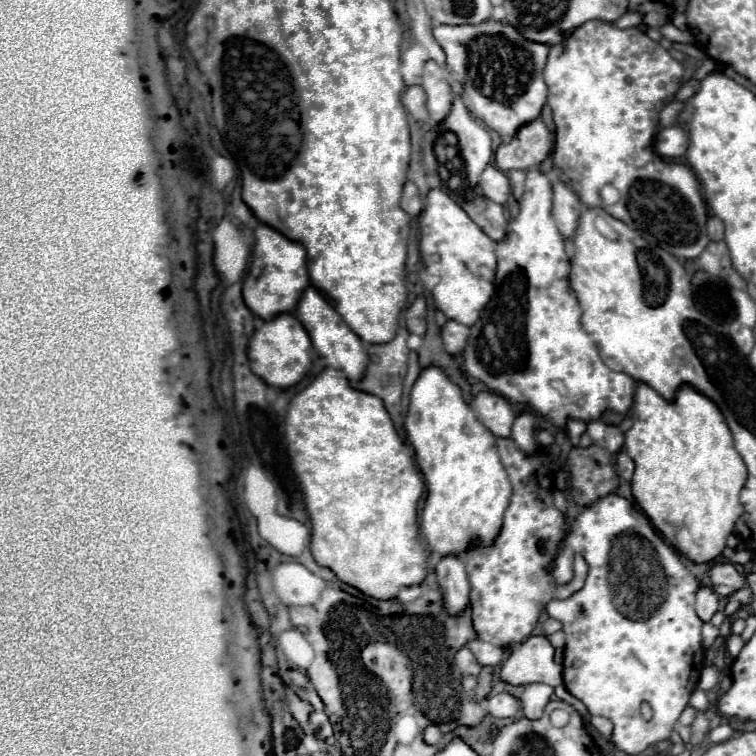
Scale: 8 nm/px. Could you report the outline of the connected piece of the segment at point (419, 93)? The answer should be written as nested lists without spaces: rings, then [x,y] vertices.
[[[409,86],[405,90],[405,94],[401,96],[401,102],[405,106],[405,110],[415,118],[415,120],[429,120],[429,114],[427,114],[427,108],[425,108],[425,94],[423,94],[423,88],[421,86]]]

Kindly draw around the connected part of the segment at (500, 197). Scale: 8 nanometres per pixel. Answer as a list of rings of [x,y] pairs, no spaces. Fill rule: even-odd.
[[[487,166],[481,174],[481,180],[479,180],[479,186],[481,186],[481,192],[485,198],[497,202],[497,204],[505,204],[509,194],[511,194],[511,184],[509,184],[509,178],[505,172],[501,172],[499,168],[495,166]]]

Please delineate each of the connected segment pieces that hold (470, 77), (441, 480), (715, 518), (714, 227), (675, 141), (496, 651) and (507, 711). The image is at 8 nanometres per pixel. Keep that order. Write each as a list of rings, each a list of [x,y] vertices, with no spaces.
[[[485,20],[481,24],[435,26],[435,40],[447,54],[447,70],[463,84],[463,100],[473,118],[499,134],[503,142],[517,136],[519,128],[537,120],[547,100],[543,66],[549,46],[523,38],[511,24]]]
[[[435,366],[425,368],[413,384],[405,428],[427,482],[421,532],[431,552],[461,556],[475,546],[493,546],[503,526],[511,484],[499,460],[493,434],[475,418],[461,390],[443,370]]]
[[[639,384],[629,416],[633,426],[625,432],[623,450],[627,450],[635,462],[631,492],[637,504],[681,556],[693,562],[715,560],[723,552],[725,540],[735,528],[735,520],[743,514],[739,494],[747,480],[747,468],[733,446],[733,434],[721,410],[691,384],[679,386],[673,400],[665,400],[651,386]]]
[[[711,216],[711,218],[707,220],[707,234],[709,234],[709,238],[711,238],[713,242],[723,240],[723,222],[721,222],[719,218]]]
[[[681,126],[661,128],[655,136],[655,152],[665,158],[679,158],[685,154],[687,146],[687,132]]]
[[[473,640],[467,644],[467,648],[475,654],[475,658],[483,664],[483,666],[497,666],[503,660],[503,650],[495,644],[489,644],[485,640]]]
[[[501,692],[501,694],[495,694],[495,696],[487,696],[481,702],[481,706],[493,718],[511,718],[519,710],[519,700],[513,698],[511,694],[507,694],[507,692]]]

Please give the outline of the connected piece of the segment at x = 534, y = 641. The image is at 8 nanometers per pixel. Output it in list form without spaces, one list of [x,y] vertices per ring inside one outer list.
[[[533,634],[513,648],[501,666],[501,680],[513,686],[527,686],[533,682],[561,686],[563,668],[555,664],[555,648],[547,636]]]

